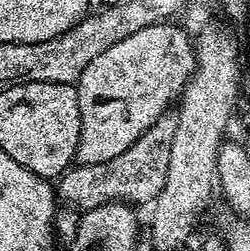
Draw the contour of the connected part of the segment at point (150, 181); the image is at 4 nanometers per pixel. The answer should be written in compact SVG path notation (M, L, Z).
M173 115L161 116L124 154L116 154L108 162L99 164L75 163L56 180L56 196L63 205L82 212L101 204L129 202L131 205L149 205L164 190L164 178L168 178L168 158L172 158L172 138L176 138L177 119Z

